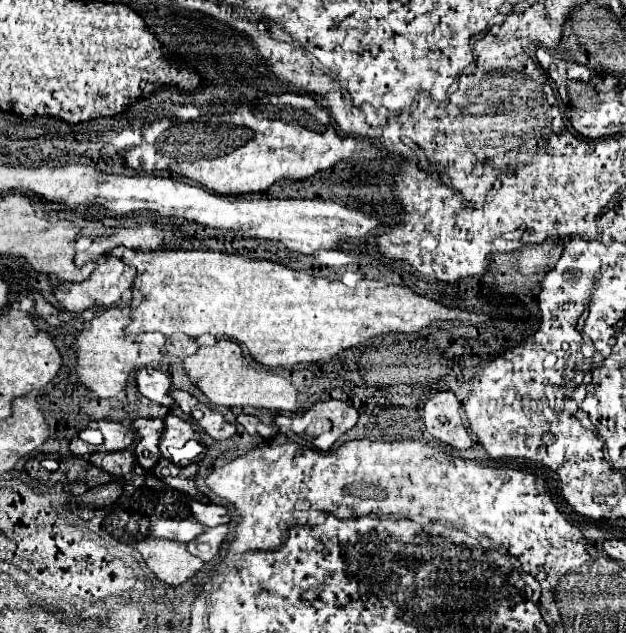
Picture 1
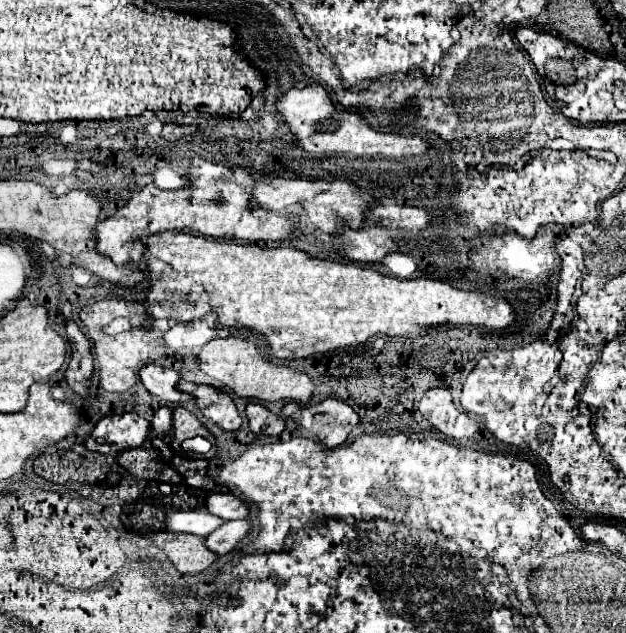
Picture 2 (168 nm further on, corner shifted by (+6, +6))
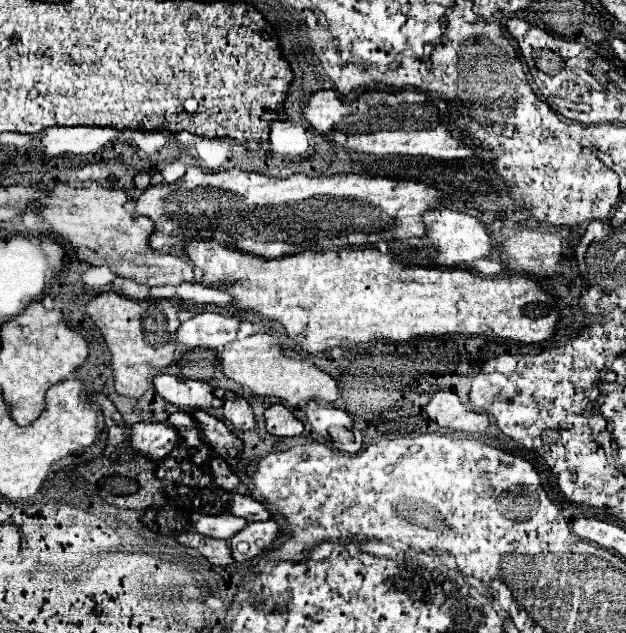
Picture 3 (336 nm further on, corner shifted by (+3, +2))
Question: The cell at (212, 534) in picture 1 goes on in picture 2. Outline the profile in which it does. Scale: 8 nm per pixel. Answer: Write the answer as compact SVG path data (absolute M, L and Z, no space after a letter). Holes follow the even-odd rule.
M228 520L220 528L216 528L212 534L208 534L204 544L214 554L222 556L222 554L230 552L246 536L248 530L250 530L250 522L248 520Z

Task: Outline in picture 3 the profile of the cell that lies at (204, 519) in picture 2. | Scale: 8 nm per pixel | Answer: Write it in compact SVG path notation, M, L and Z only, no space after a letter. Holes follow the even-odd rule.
M223 512L223 516L201 516L195 520L195 528L187 532L197 532L197 534L207 534L211 538L233 538L239 530L247 526L245 518L233 516L231 512Z

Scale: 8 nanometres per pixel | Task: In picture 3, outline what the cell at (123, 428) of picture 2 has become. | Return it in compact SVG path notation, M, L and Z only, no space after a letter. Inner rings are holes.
M139 422L131 428L131 446L139 450L143 456L161 460L181 442L181 436L173 426L167 424L147 424Z

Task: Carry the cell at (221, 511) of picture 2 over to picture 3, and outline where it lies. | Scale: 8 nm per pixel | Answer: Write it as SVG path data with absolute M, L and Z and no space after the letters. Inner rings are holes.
M235 494L235 496L233 496L231 512L233 512L235 516L241 516L241 518L249 520L249 522L269 520L269 518L271 518L271 512L269 512L261 502L257 502L255 498L245 496L245 494Z

